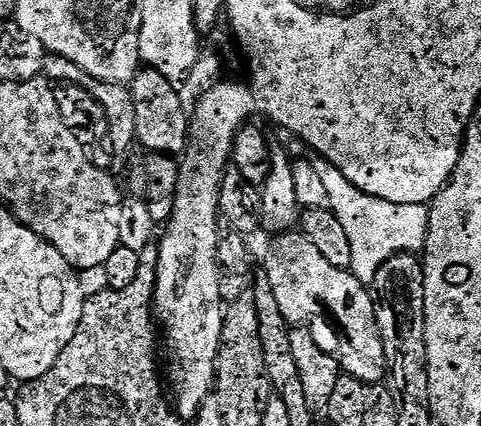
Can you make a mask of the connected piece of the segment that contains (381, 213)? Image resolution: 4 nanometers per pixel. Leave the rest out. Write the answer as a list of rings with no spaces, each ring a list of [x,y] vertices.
[[[318,159],[313,162],[316,175],[327,192],[328,208],[344,229],[348,247],[352,251],[350,272],[364,283],[370,282],[385,261],[397,253],[417,254],[426,248],[426,232],[430,211],[424,205],[401,205],[388,203],[388,199],[376,199],[360,191],[331,161]]]

